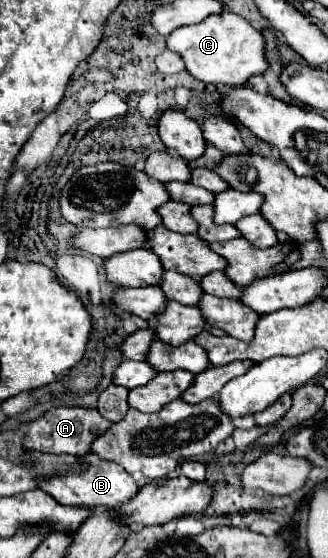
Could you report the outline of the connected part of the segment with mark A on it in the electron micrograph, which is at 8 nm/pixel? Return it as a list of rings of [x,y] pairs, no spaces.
[[[53,408],[45,416],[27,424],[27,436],[23,446],[35,452],[47,454],[75,454],[85,456],[91,450],[91,442],[103,434],[113,422],[107,422],[95,408]]]

